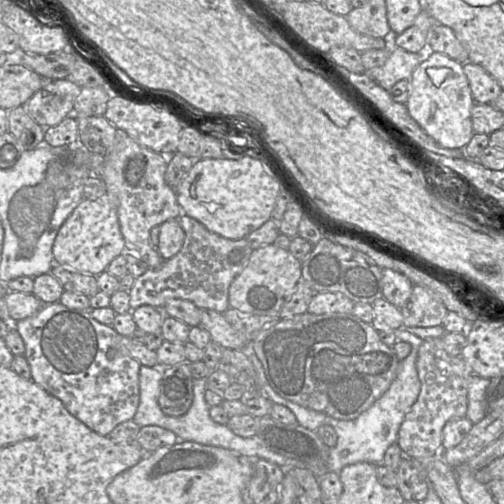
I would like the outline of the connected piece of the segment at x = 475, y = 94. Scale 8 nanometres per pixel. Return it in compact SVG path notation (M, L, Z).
M466 62L463 71L468 79L471 94L475 103L492 104L500 95L499 83L480 65Z

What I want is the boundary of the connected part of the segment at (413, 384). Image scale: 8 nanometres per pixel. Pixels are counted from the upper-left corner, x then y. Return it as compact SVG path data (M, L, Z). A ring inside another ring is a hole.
M403 324L394 332L396 342L409 343L411 345L411 352L408 357L399 362L397 375L388 390L371 407L353 420L335 419L325 413L305 408L280 396L267 381L263 365L250 344L247 346L247 355L256 370L256 384L261 393L266 395L272 403L280 404L290 409L295 414L297 422L309 430L316 431L322 425L329 425L334 428L337 434L337 444L330 449L328 458L329 472L339 473L345 466L358 462L369 462L375 465L382 464L385 451L390 445L396 443L399 428L420 393L421 383L416 369L418 349L423 340L442 338L446 333L442 325L434 327L405 327Z

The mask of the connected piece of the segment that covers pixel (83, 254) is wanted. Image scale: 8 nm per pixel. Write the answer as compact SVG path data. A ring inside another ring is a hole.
M107 193L96 200L82 200L59 229L53 244L55 263L94 276L105 271L111 261L125 251L115 197Z

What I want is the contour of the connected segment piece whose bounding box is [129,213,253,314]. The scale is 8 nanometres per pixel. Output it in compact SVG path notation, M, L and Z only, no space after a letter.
M182 213L178 221L185 232L181 250L160 267L149 268L136 278L129 291L130 307L132 310L141 305L163 308L168 300L178 298L193 302L199 309L212 309L223 314L230 308L230 285L247 266L253 249L246 238L224 238L186 214Z

